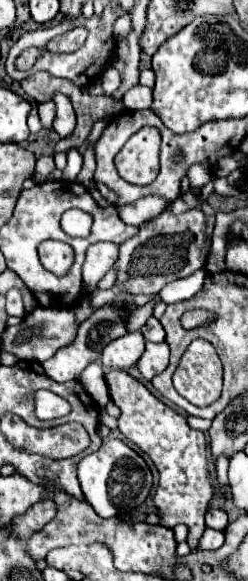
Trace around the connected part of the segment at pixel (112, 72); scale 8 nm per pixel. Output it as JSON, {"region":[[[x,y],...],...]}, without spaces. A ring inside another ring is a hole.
{"region":[[[106,67],[102,73],[102,89],[106,95],[112,95],[120,87],[120,73],[114,67]]]}

